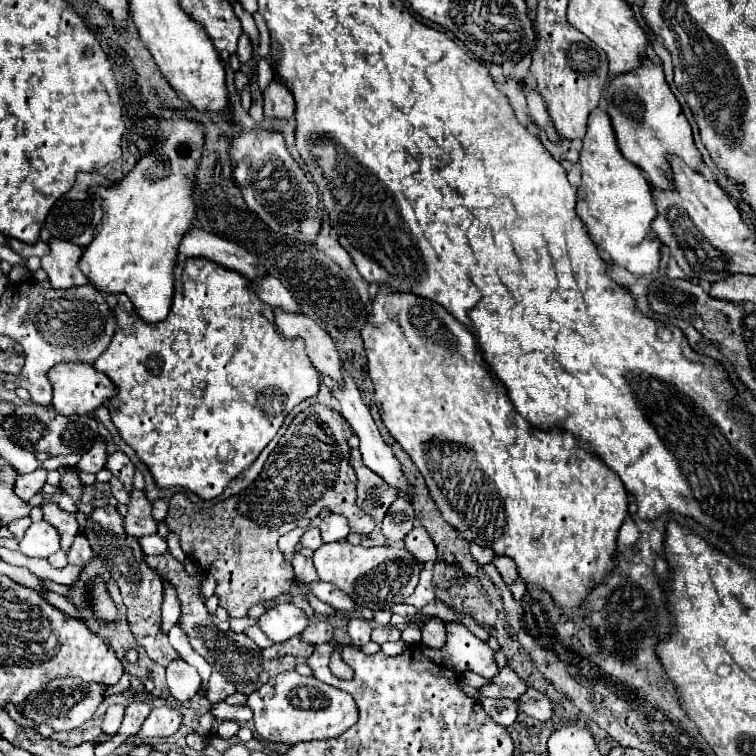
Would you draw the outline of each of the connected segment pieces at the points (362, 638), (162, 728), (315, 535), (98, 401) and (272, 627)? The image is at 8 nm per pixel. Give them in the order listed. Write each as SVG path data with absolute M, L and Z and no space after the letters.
M348 619L348 635L354 645L366 645L370 641L372 627L366 619Z
M154 707L144 721L138 737L168 737L182 727L184 715L174 707Z
M314 527L314 529L306 531L306 533L302 535L300 543L302 543L302 547L308 547L308 549L316 551L316 549L322 545L322 539L320 539L320 531L318 531L318 527Z
M58 363L50 369L50 385L52 385L52 405L62 415L86 415L96 407L104 405L110 395L116 393L114 383L100 371L96 371L90 363Z
M280 603L260 615L258 627L270 641L286 641L308 627L308 617L292 603Z

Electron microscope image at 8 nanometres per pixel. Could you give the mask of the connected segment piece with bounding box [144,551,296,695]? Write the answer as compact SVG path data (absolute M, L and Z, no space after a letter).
M168 551L162 555L154 555L154 557L144 557L146 565L150 569L154 569L160 577L164 577L166 581L170 581L170 585L176 589L178 593L178 601L180 601L180 627L182 631L188 635L188 643L192 645L192 649L196 653L200 653L218 673L222 673L226 677L226 681L230 681L232 685L236 685L238 693L250 695L252 691L256 691L258 687L262 687L270 677L290 671L296 665L296 659L290 655L286 657L278 657L278 659L262 659L262 649L244 633L236 635L236 641L228 639L228 633L218 631L212 621L210 615L206 613L206 607L200 599L200 575L188 575L184 565L178 563Z

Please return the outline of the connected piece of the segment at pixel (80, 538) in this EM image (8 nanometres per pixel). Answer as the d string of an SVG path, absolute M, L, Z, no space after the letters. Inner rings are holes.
M82 533L76 535L74 543L70 545L70 549L66 551L66 557L68 557L68 563L70 565L86 565L90 559L92 559L92 549L90 549L90 543L86 541L86 537Z

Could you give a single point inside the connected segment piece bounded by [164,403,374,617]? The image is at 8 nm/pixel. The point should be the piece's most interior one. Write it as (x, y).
(236, 541)

